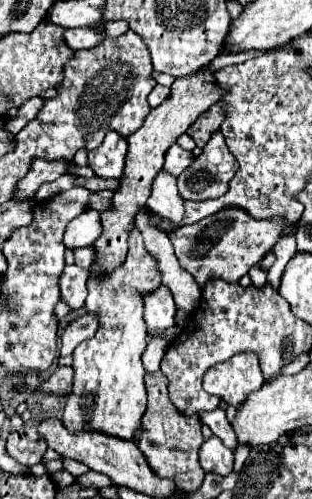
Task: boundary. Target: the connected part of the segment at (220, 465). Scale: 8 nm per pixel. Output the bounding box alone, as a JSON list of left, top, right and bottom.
[199,435,233,475]

